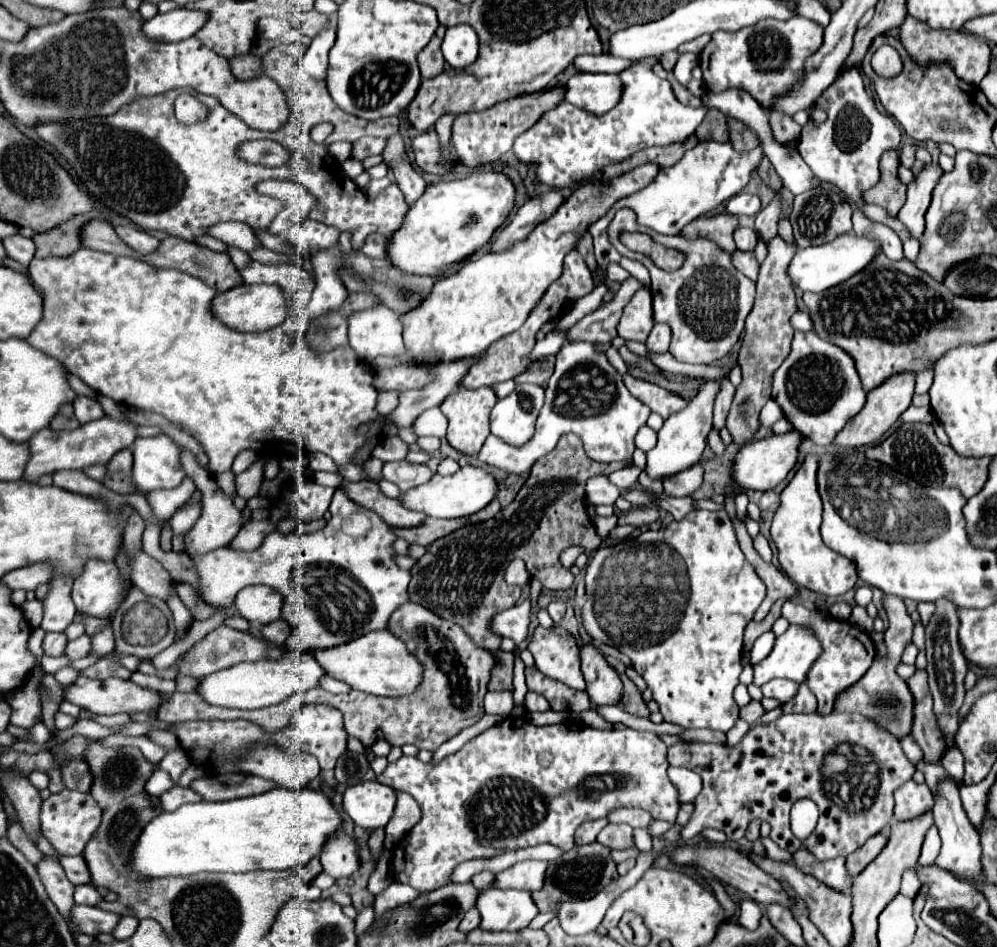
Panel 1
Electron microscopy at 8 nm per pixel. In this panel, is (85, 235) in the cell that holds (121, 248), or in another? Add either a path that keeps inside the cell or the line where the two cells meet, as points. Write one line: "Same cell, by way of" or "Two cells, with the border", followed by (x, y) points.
Same cell, by way of (109, 246)

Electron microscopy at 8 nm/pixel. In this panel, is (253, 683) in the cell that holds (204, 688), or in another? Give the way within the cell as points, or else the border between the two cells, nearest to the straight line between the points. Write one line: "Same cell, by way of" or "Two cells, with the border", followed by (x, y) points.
Same cell, by way of (229, 686)

